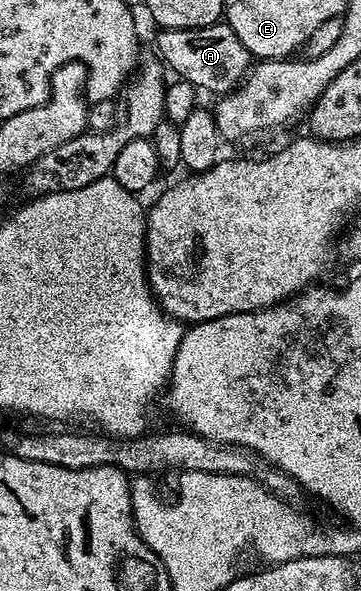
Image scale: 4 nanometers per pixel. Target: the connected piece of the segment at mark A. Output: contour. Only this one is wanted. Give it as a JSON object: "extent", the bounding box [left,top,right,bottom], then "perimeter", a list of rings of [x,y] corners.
{"extent":[157,20,252,96],"perimeter":[[[225,20],[213,22],[210,26],[204,28],[176,28],[175,30],[159,29],[157,57],[164,63],[165,69],[171,75],[177,76],[199,91],[207,90],[213,96],[229,94],[230,91],[238,89],[240,83],[252,69],[252,55],[244,44],[240,44],[240,36],[232,32],[232,28]]]}

